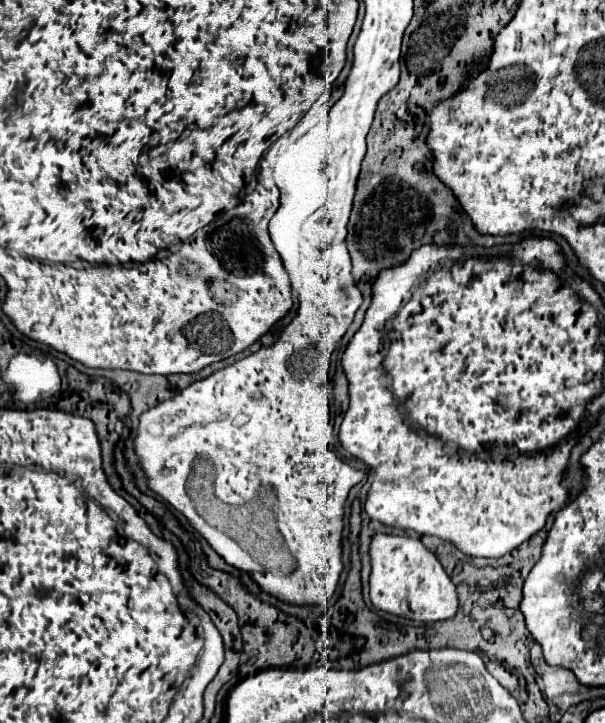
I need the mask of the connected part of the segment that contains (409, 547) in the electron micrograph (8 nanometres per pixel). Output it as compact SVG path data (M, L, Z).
M375 535L371 541L371 563L371 601L377 609L421 623L445 621L457 615L457 587L419 537Z

